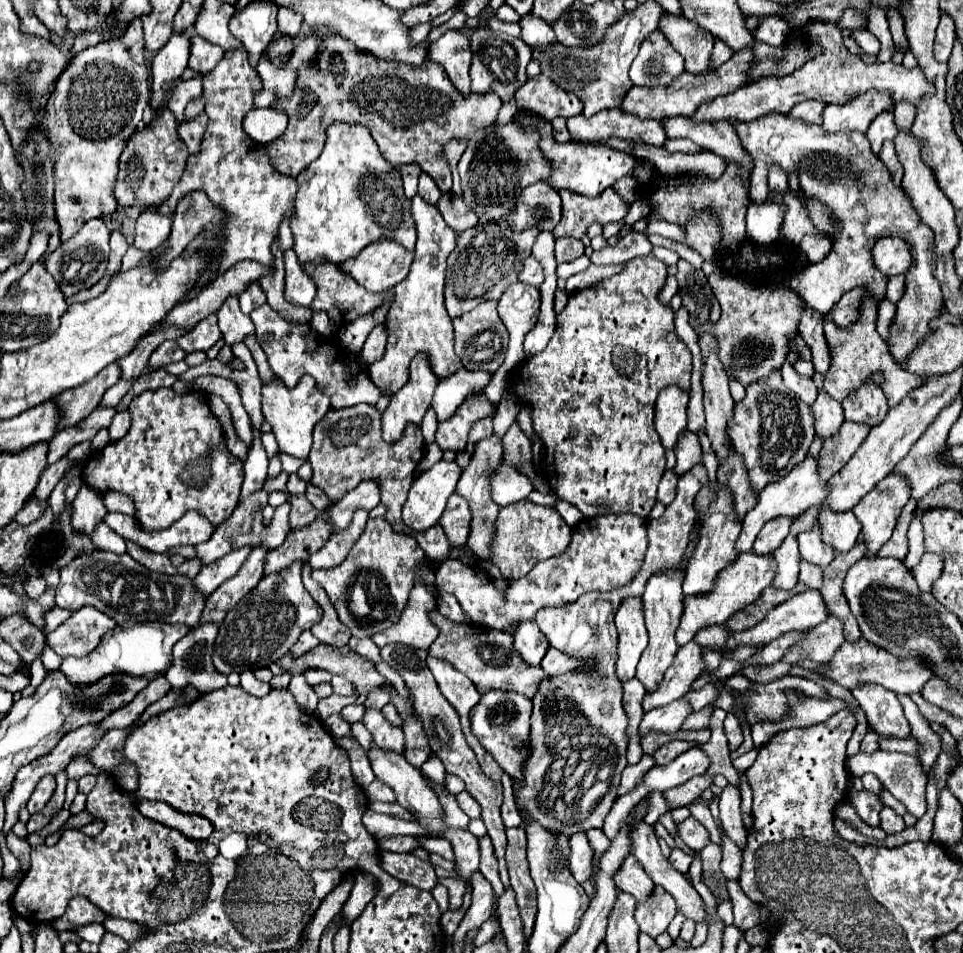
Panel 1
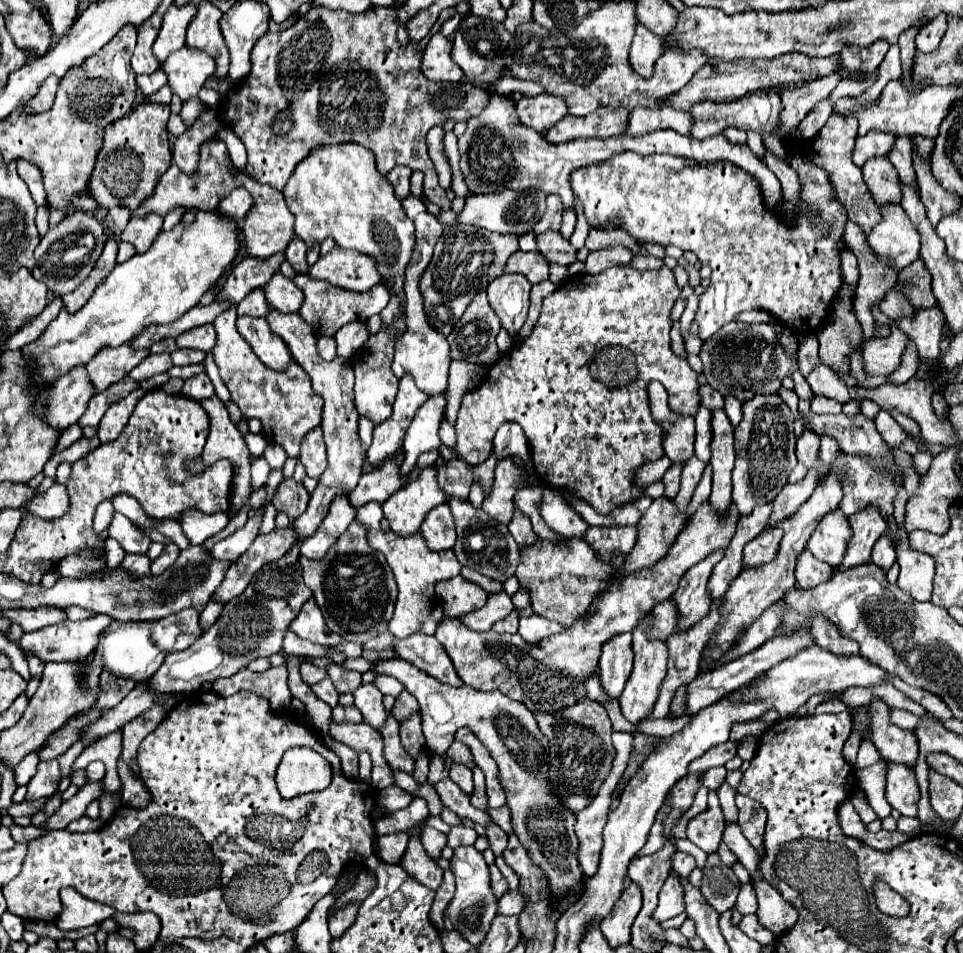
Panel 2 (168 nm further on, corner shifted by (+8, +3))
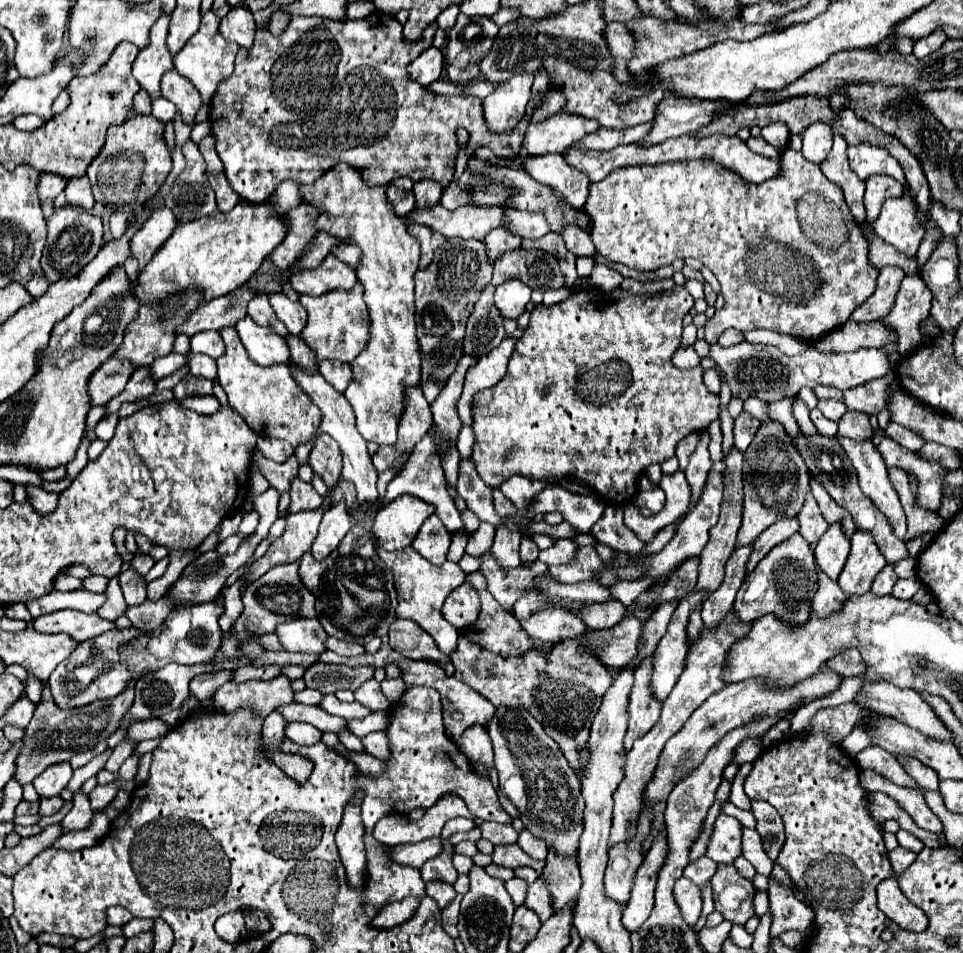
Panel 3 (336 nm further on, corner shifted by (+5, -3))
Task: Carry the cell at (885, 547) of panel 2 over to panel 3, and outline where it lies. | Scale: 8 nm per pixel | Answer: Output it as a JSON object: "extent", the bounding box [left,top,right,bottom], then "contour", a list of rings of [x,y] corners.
{"extent":[872,564,898,596],"contour":[[[886,564],[886,566],[876,574],[874,584],[872,584],[872,592],[878,594],[878,596],[886,596],[886,594],[892,592],[892,586],[894,586],[896,580],[898,580],[898,576],[896,576],[894,568],[892,568],[890,564]]]}

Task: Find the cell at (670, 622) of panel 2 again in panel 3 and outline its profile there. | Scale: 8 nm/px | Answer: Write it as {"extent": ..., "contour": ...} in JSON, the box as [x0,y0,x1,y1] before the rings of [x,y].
{"extent":[590,616,646,670],"contour":[[[636,616],[624,618],[612,630],[590,632],[590,644],[606,666],[612,666],[612,670],[620,670],[638,656],[644,624],[646,622]]]}

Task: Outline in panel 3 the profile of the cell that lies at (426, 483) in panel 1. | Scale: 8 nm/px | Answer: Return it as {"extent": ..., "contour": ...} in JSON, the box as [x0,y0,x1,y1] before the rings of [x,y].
{"extent":[374,496,436,552],"contour":[[[398,496],[396,500],[378,508],[374,518],[374,534],[380,546],[388,552],[412,544],[420,526],[436,508],[414,496]]]}

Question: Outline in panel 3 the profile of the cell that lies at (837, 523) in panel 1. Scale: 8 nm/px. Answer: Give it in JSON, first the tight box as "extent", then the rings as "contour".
{"extent":[814,524,850,580],"contour":[[[830,524],[828,530],[818,540],[818,544],[814,546],[814,558],[818,568],[834,580],[840,576],[846,564],[848,552],[850,552],[850,540],[844,534],[842,526],[838,524]]]}

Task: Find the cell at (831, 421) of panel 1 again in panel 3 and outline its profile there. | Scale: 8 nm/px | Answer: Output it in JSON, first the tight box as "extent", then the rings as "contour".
{"extent":[810,474,856,536],"contour":[[[810,474],[810,488],[812,488],[812,494],[814,494],[818,506],[820,506],[820,512],[822,512],[822,516],[824,516],[824,520],[826,520],[828,524],[834,524],[834,522],[840,524],[840,526],[844,528],[846,536],[852,536],[854,530],[856,530],[856,526],[854,526],[854,522],[852,522],[852,518],[850,518],[850,512],[848,512],[848,510],[842,510],[842,506],[838,506],[838,504],[830,498],[830,494],[824,490],[824,486],[822,486],[812,474]]]}

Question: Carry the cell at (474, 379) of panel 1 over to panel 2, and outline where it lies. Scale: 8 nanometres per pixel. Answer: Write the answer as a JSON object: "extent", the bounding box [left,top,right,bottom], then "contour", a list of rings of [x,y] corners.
{"extent":[439,420,455,450],"contour":[[[443,420],[441,430],[439,430],[439,436],[441,436],[443,444],[445,444],[449,450],[455,450],[455,428],[451,428],[451,424],[449,424],[447,420]]]}

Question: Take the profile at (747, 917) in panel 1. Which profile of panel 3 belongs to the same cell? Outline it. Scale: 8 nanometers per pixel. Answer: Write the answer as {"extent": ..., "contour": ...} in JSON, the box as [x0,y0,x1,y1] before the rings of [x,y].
{"extent":[754,890,768,918],"contour":[[[756,890],[756,894],[754,894],[754,912],[758,918],[768,912],[768,898],[766,898],[766,892],[762,892],[762,890]]]}

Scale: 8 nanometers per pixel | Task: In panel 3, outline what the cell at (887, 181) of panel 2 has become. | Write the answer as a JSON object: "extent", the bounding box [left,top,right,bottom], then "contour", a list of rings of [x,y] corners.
{"extent":[864,174,904,224],"contour":[[[876,174],[870,176],[866,180],[866,194],[864,194],[864,204],[866,204],[866,214],[868,214],[868,222],[872,224],[882,208],[882,202],[886,198],[900,198],[904,194],[904,186],[886,176],[886,174]]]}

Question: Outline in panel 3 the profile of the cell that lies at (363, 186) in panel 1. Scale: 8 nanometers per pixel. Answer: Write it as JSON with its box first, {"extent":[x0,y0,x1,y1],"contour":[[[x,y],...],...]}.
{"extent":[300,162,420,444],"contour":[[[342,162],[332,170],[326,170],[322,178],[314,186],[300,186],[302,200],[318,210],[320,216],[316,218],[316,230],[324,230],[340,240],[350,240],[362,250],[362,258],[356,266],[358,280],[364,286],[364,302],[368,304],[370,314],[370,338],[366,348],[354,358],[352,366],[352,382],[346,388],[344,396],[354,408],[356,414],[356,428],[368,440],[376,444],[394,444],[396,442],[396,426],[398,418],[404,410],[402,404],[402,390],[406,386],[416,386],[420,378],[420,352],[418,340],[414,332],[414,274],[418,270],[420,258],[420,242],[408,234],[406,222],[394,212],[386,198],[384,188],[370,188],[364,182],[362,170]]]}

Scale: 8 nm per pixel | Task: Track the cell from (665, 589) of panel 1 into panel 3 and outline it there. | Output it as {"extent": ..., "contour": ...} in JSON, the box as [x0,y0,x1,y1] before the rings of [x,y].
{"extent":[624,658,660,752],"contour":[[[642,658],[642,662],[636,666],[634,670],[634,686],[630,692],[630,706],[628,706],[628,728],[626,728],[626,736],[624,736],[624,746],[626,752],[630,750],[630,746],[634,744],[634,740],[638,740],[640,736],[644,736],[660,718],[660,700],[654,698],[652,694],[652,662],[654,658]]]}

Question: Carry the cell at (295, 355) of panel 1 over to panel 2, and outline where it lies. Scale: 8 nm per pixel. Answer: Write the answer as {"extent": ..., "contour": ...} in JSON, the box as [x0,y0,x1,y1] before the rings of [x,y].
{"extent":[237,316,291,370],"contour":[[[239,316],[237,318],[237,330],[241,336],[249,342],[255,356],[273,370],[285,370],[291,362],[289,348],[285,342],[271,332],[265,318],[251,318],[251,316]]]}

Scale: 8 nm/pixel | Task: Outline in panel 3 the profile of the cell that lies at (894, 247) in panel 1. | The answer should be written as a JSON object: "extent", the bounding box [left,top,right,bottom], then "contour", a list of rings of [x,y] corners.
{"extent":[872,194,926,258],"contour":[[[908,194],[886,200],[878,220],[872,222],[872,228],[886,244],[904,252],[908,258],[916,256],[926,232],[916,218],[916,210]]]}

